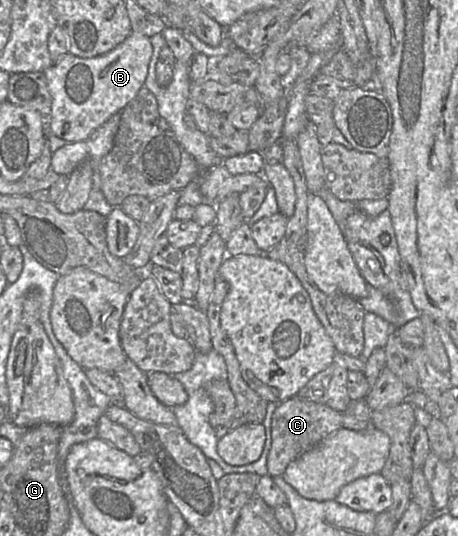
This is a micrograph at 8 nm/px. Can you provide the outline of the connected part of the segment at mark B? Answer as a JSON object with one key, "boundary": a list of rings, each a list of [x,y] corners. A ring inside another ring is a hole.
{"boundary":[[[132,31],[122,43],[105,54],[82,58],[68,52],[55,61],[43,72],[52,97],[50,132],[68,143],[86,141],[137,95],[148,75],[152,54],[150,38]]]}

